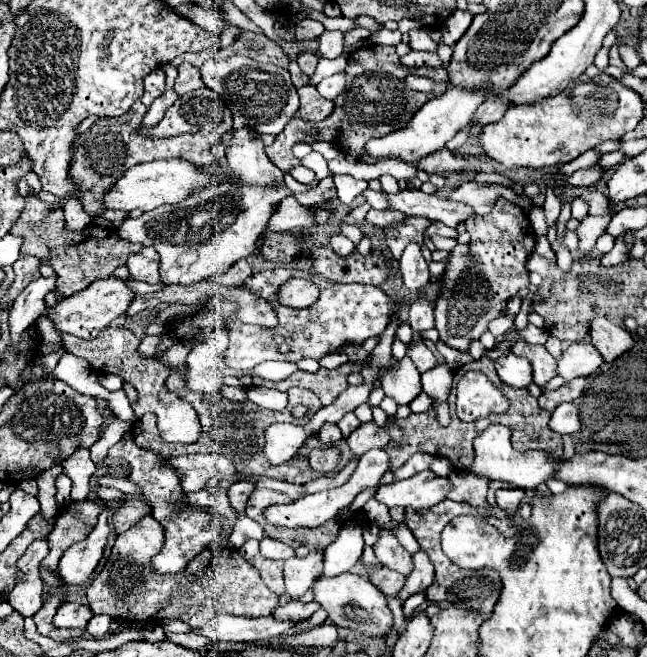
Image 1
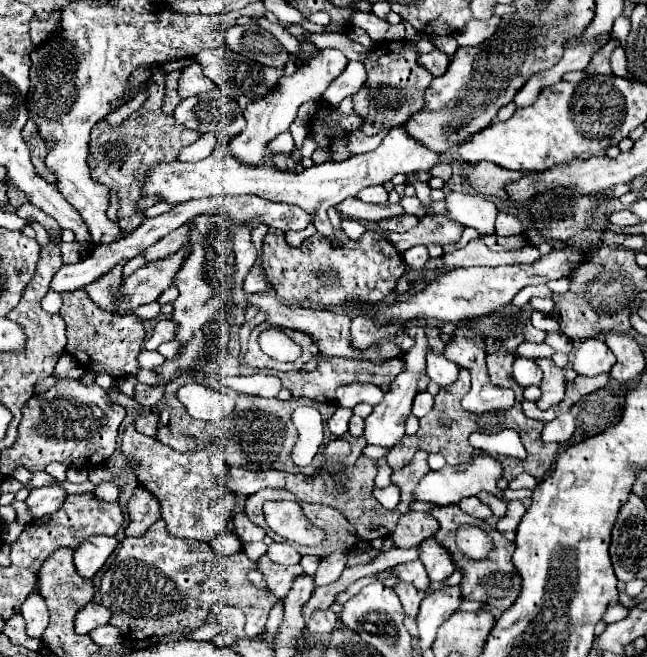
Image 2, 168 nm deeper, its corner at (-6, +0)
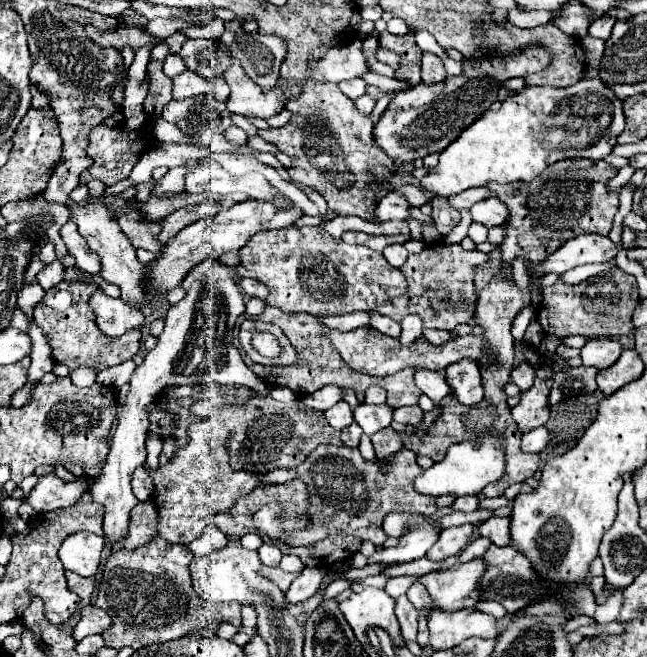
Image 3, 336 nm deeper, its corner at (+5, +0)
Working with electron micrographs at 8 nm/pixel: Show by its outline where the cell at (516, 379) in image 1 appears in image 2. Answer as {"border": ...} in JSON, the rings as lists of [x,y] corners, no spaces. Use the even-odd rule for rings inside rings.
{"border":[[[516,358],[516,360],[514,360],[514,372],[512,372],[512,376],[514,376],[514,380],[516,380],[522,388],[532,386],[532,384],[538,386],[540,380],[542,380],[540,368],[538,368],[536,362],[530,360],[530,358]]]}

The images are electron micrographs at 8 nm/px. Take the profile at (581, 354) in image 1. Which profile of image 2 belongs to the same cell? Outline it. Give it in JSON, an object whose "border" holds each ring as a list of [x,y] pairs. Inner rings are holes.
{"border":[[[590,338],[580,342],[580,346],[576,348],[572,368],[582,376],[596,376],[610,372],[614,362],[616,356],[610,352],[610,348],[600,338]]]}

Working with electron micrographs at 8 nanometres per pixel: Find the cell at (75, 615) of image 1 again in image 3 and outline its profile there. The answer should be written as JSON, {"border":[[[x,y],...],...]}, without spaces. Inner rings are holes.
{"border":[[[87,606],[81,610],[81,620],[79,624],[75,626],[75,640],[83,640],[85,636],[91,636],[91,634],[103,634],[109,626],[111,626],[111,618],[107,616],[107,612],[99,610],[97,606]]]}

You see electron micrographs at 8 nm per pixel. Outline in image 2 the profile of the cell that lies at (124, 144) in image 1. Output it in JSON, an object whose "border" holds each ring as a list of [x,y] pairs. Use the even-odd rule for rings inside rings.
{"border":[[[156,68],[150,74],[148,82],[146,82],[146,86],[148,86],[146,102],[130,118],[126,118],[120,128],[108,126],[104,120],[92,128],[90,156],[88,156],[90,174],[94,180],[98,180],[100,184],[104,184],[116,192],[118,202],[120,202],[118,226],[122,230],[134,230],[142,224],[144,214],[136,210],[136,202],[140,200],[140,180],[146,176],[146,172],[158,162],[176,160],[178,152],[184,146],[194,144],[202,136],[200,132],[182,128],[180,124],[176,124],[176,120],[172,116],[166,116],[160,112],[162,98],[164,98],[164,86],[166,86],[164,78],[166,78],[166,74],[162,68]]]}

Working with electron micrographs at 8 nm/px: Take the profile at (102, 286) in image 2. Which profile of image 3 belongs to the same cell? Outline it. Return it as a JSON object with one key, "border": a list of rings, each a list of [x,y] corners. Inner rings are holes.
{"border":[[[95,292],[91,296],[91,308],[97,316],[97,326],[107,336],[123,336],[125,332],[143,326],[143,312],[127,306],[119,298],[111,298],[105,292]]]}

